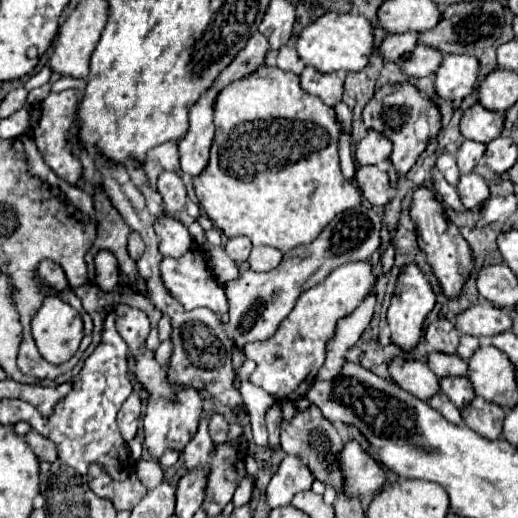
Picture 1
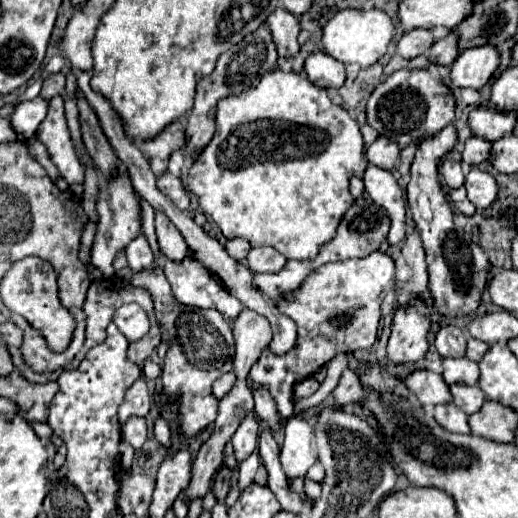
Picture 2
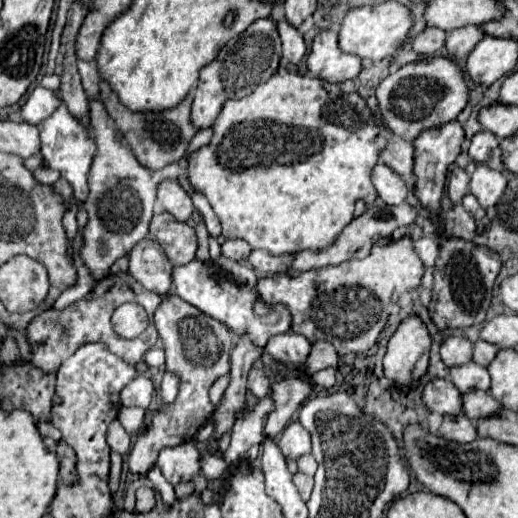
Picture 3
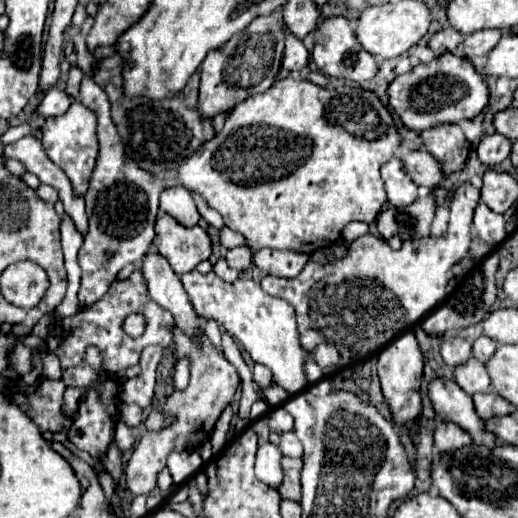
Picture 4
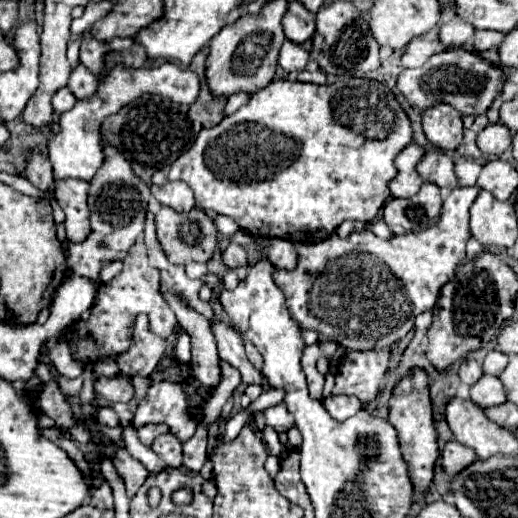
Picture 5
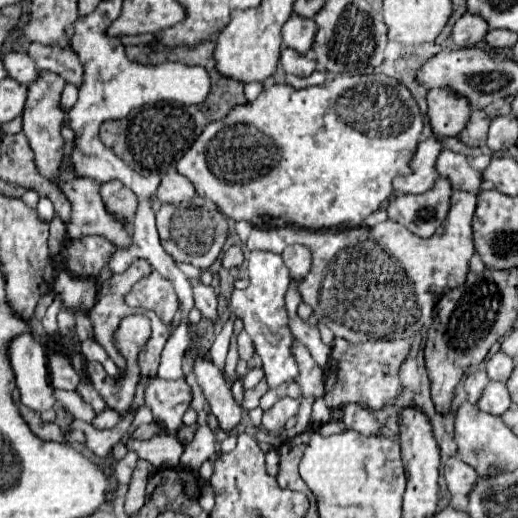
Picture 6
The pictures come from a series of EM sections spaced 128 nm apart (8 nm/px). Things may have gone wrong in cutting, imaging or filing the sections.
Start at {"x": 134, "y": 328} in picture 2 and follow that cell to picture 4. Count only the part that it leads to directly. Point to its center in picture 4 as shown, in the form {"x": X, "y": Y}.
{"x": 135, "y": 326}

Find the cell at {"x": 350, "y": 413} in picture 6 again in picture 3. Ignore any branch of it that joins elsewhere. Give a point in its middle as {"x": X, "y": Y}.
{"x": 288, "y": 348}

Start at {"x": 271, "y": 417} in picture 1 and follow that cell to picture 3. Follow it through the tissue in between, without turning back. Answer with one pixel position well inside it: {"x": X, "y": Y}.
{"x": 258, "y": 383}

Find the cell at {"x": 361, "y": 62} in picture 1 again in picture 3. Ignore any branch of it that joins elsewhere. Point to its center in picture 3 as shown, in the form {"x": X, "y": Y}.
{"x": 374, "y": 32}

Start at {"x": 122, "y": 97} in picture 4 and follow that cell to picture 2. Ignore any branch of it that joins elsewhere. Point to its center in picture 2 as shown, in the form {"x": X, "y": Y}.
{"x": 173, "y": 137}

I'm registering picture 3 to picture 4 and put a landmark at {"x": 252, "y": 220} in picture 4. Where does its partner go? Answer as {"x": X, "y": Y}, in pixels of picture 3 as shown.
{"x": 248, "y": 215}

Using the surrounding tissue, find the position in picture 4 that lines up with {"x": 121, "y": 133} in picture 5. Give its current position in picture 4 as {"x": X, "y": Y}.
{"x": 123, "y": 136}

